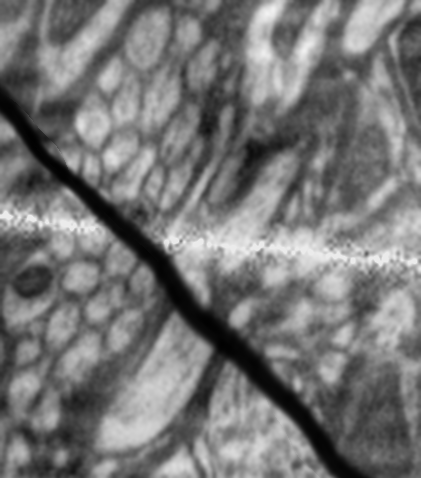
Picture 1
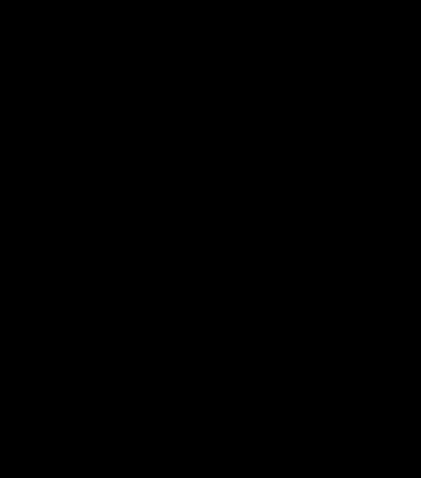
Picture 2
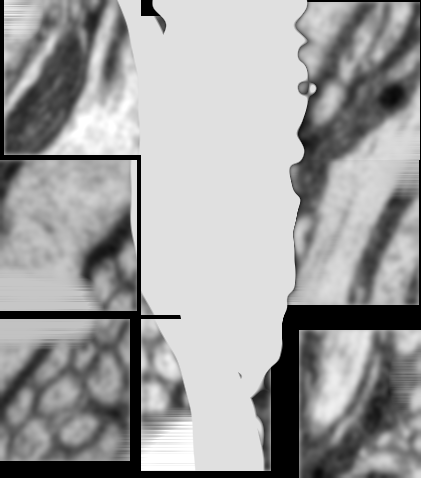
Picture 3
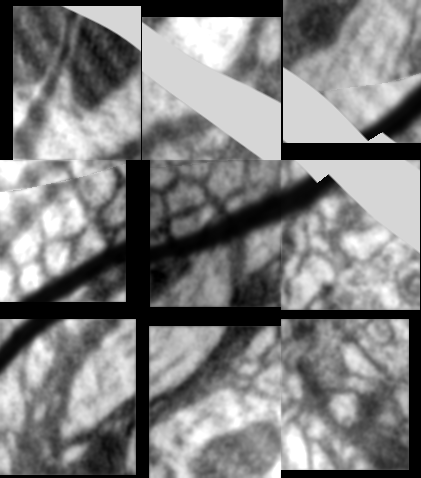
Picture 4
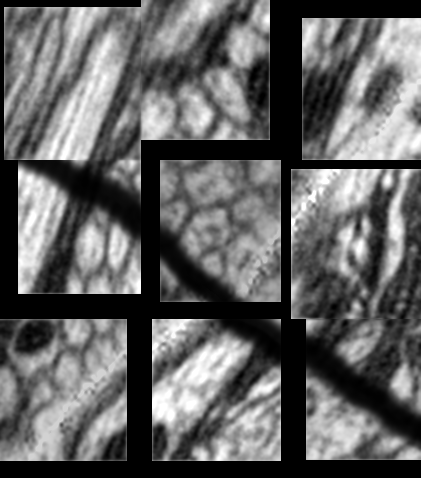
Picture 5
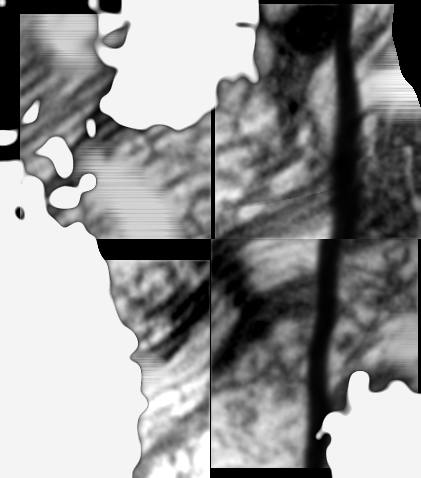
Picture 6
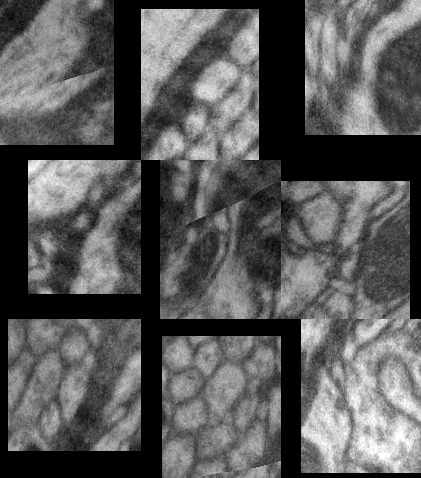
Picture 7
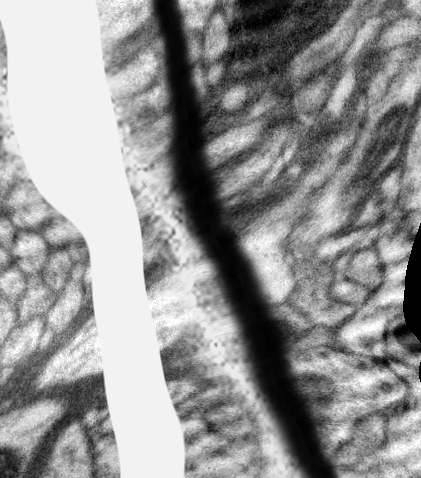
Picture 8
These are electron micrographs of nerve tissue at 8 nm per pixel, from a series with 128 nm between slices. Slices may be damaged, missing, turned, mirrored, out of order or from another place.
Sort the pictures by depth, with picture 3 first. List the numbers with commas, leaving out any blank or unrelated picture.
3, 4, 1, 6, 5, 7, 8

